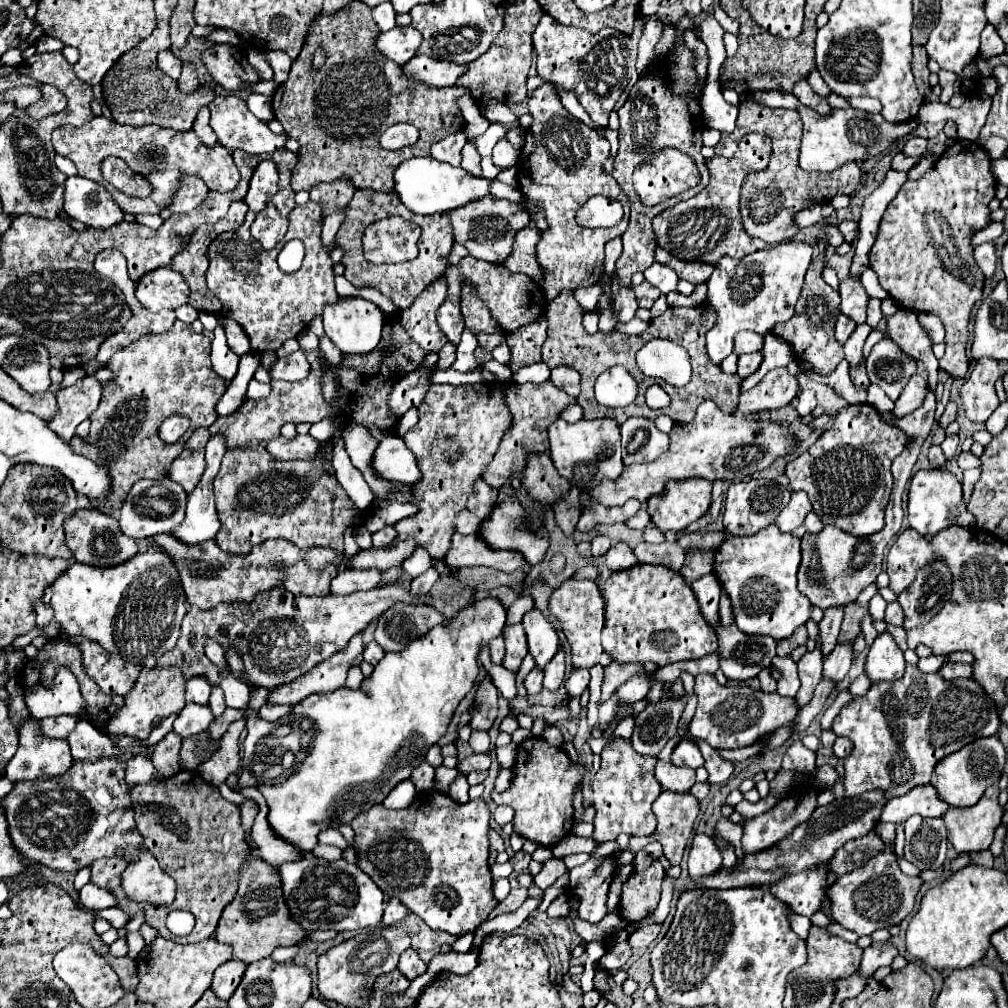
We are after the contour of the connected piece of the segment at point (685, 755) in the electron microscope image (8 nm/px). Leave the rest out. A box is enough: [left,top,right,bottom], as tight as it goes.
[671,738,703,768]

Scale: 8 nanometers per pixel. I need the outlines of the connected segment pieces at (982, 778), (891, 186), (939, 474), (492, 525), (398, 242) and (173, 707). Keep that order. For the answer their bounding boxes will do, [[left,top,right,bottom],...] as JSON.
[[933,736,1005,806],[851,170,907,276],[907,470,975,536],[479,496,549,566],[363,216,421,262],[107,668,185,740]]

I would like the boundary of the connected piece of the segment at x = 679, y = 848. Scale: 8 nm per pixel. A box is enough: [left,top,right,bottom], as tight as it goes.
[629,792,699,864]

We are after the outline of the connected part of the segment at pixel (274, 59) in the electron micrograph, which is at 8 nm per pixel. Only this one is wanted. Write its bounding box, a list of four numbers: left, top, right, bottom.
[263,50,291,84]

